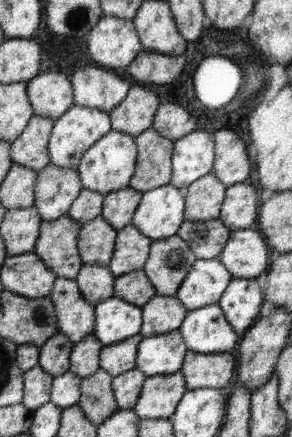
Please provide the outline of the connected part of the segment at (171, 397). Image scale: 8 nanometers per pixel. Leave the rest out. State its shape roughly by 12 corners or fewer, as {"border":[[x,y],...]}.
{"border":[[183,373],[146,377],[134,411],[169,419],[186,391]]}

